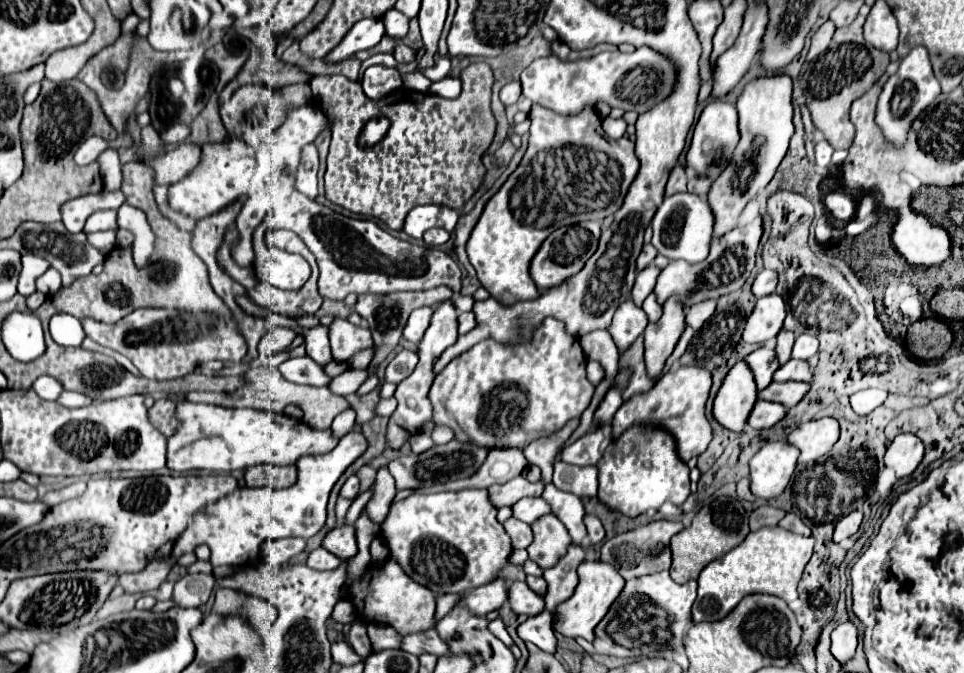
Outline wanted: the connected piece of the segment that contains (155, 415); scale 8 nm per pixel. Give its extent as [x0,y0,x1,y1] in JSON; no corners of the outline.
[148,398,180,436]

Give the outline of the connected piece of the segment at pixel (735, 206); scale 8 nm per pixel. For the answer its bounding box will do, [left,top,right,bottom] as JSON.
[708,74,794,236]

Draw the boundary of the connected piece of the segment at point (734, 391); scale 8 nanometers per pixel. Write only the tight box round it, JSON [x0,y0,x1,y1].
[714,362,758,432]

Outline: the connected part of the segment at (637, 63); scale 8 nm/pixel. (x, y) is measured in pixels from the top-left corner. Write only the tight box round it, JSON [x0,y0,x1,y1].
[520,48,674,114]

